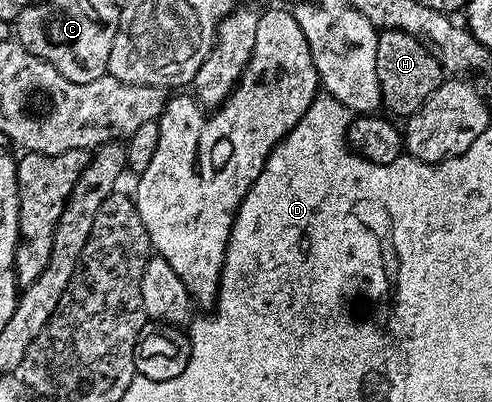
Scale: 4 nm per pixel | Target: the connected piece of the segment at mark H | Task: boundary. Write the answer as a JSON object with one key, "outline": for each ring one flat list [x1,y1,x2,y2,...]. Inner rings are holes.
{"outline":[[386,29,376,41,376,77,380,77,382,107,390,110,391,116,408,117,442,84,444,69,425,43,403,31]]}

